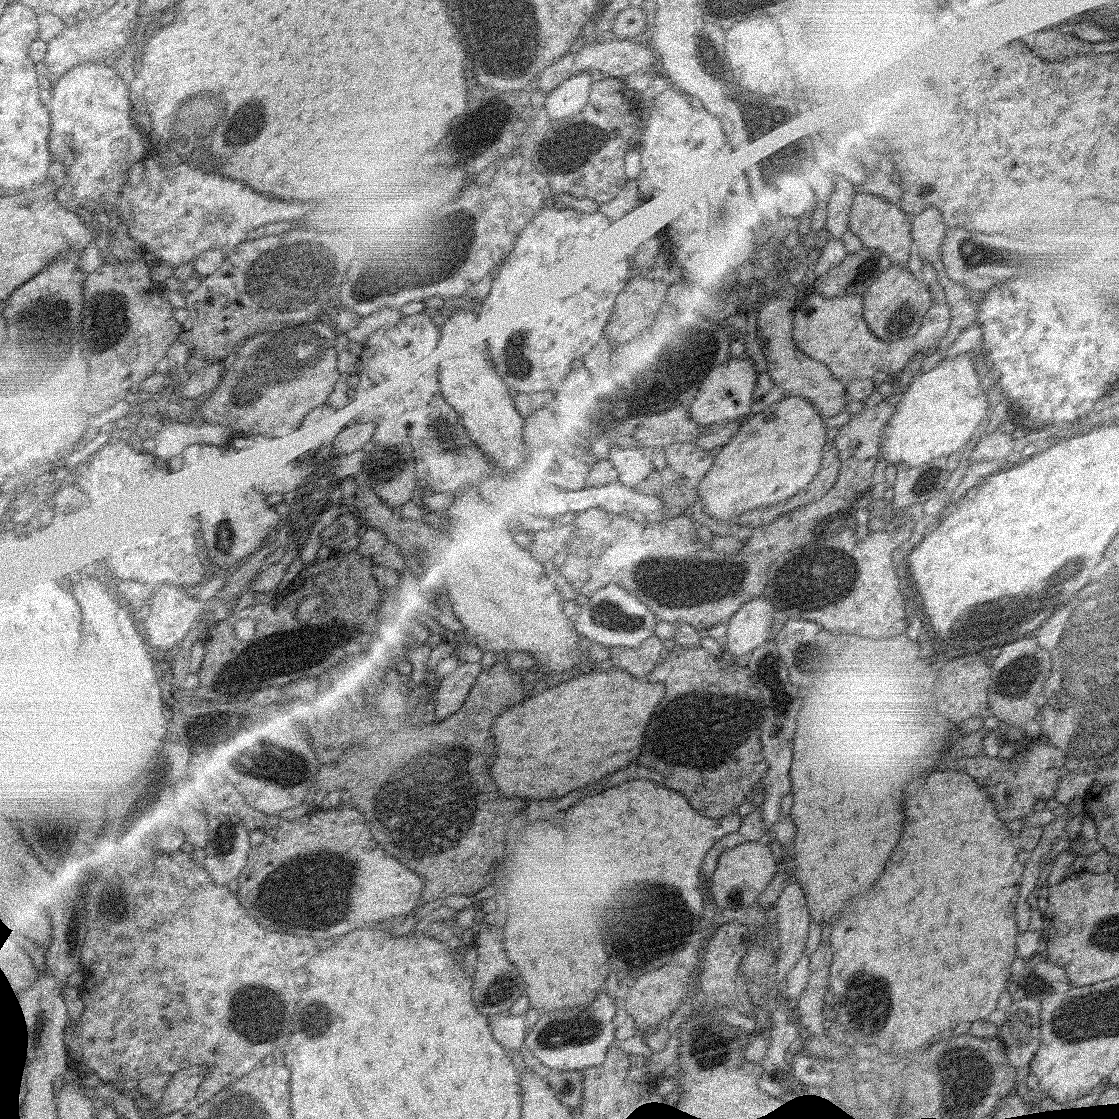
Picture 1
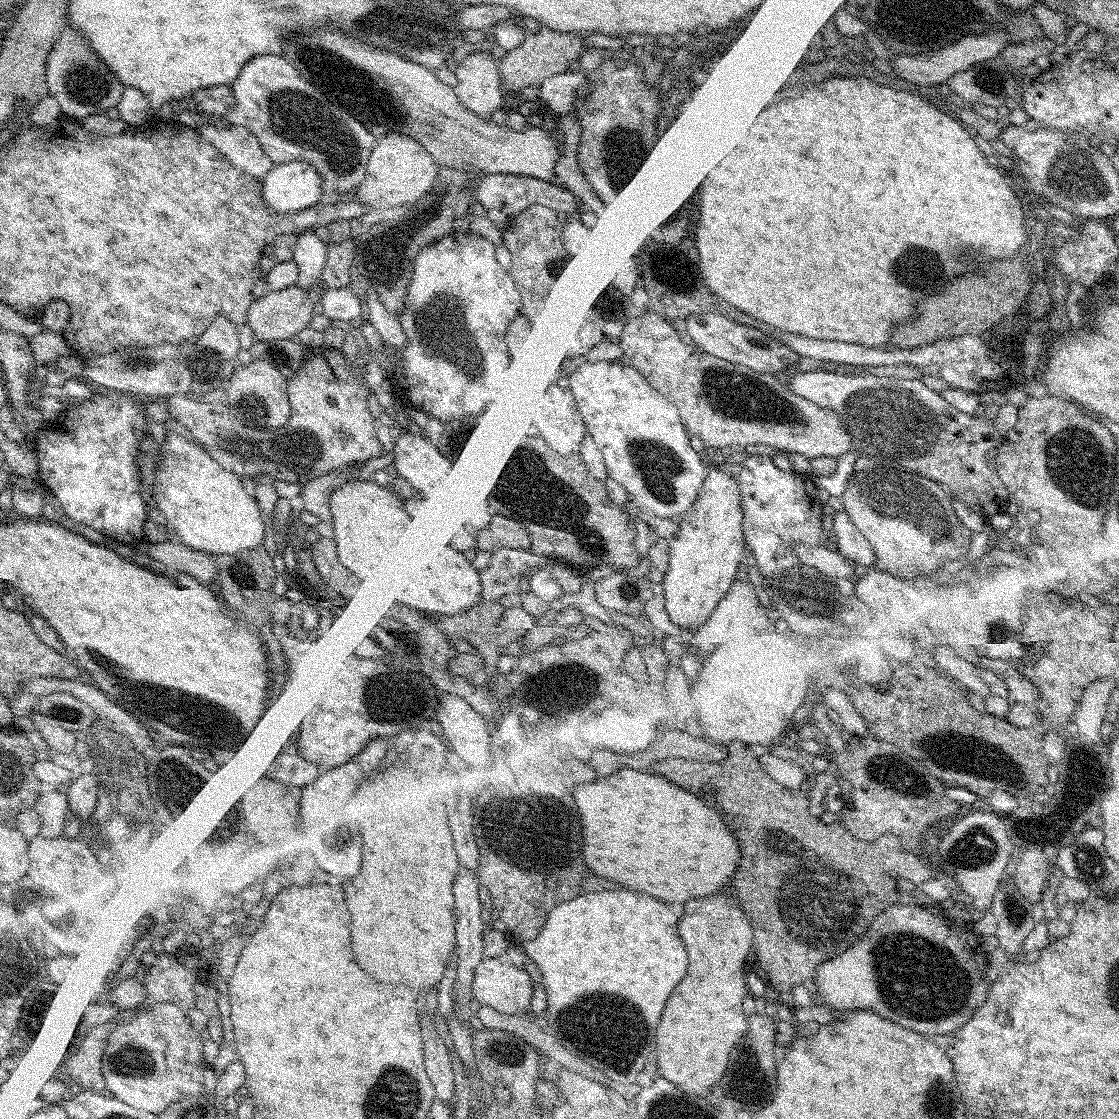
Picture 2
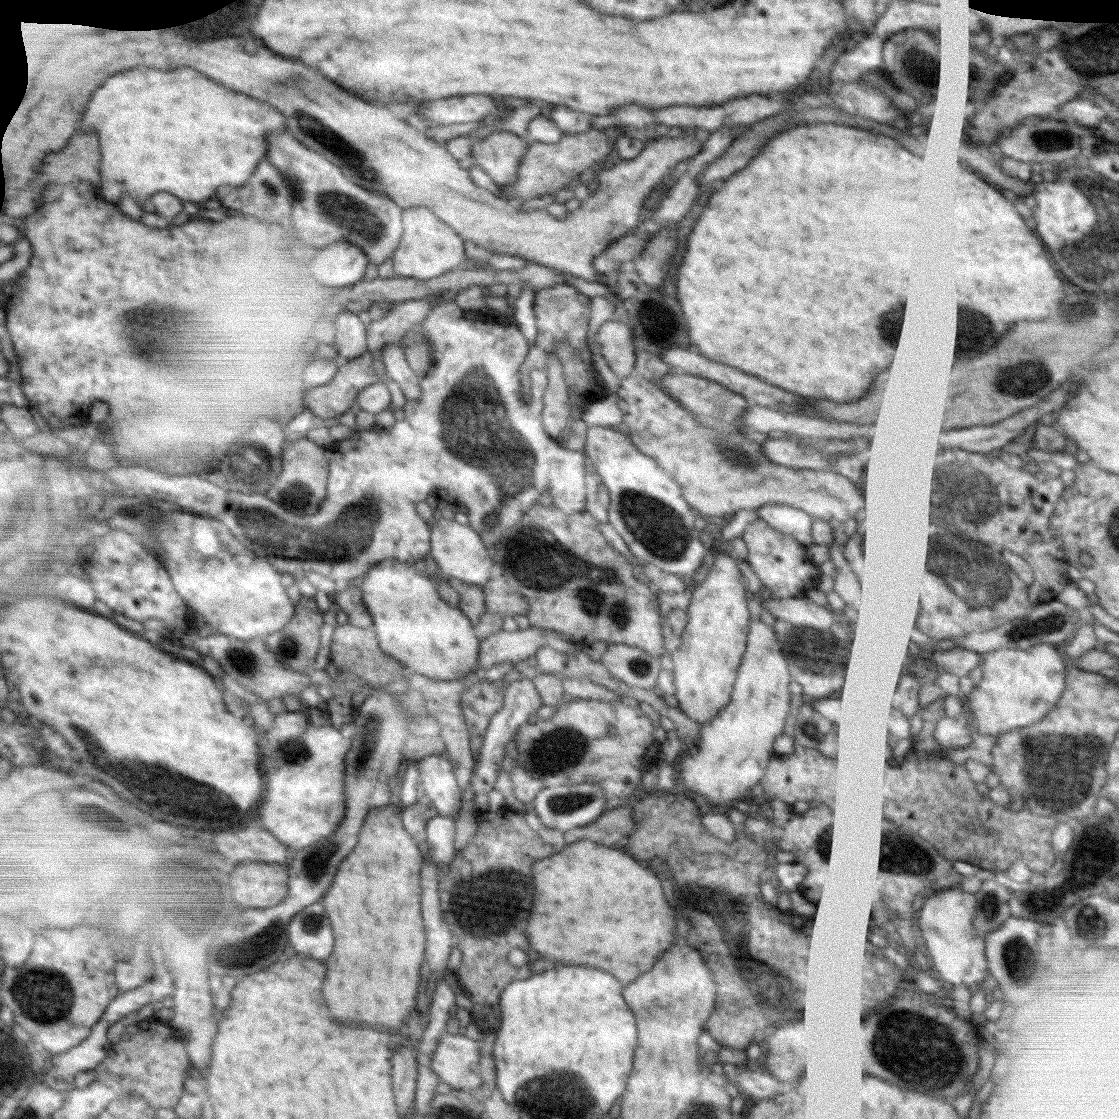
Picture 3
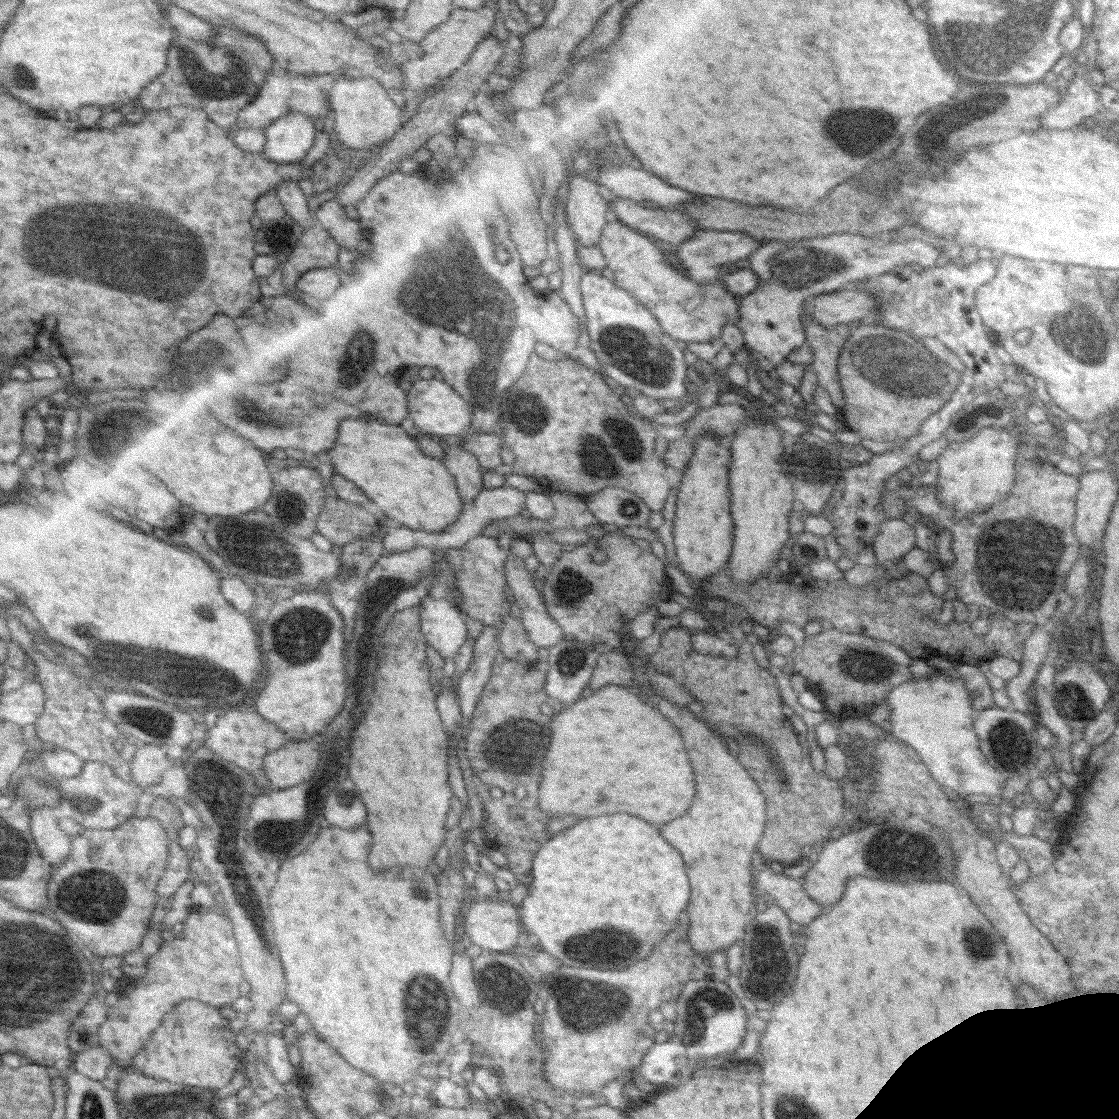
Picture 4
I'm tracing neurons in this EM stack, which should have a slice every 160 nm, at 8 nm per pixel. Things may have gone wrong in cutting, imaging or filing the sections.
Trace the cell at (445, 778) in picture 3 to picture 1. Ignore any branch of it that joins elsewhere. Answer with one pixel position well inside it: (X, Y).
(748, 628)

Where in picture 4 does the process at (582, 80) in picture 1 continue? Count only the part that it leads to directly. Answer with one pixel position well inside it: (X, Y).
(587, 212)

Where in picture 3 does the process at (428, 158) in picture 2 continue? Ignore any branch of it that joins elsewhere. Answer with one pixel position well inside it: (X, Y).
(430, 248)

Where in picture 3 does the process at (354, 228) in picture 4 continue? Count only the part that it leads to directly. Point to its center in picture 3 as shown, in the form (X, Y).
(396, 366)

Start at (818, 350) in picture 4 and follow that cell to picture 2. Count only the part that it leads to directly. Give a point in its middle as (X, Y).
(848, 541)

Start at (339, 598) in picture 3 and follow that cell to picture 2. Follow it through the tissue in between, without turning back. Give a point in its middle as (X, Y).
(317, 495)

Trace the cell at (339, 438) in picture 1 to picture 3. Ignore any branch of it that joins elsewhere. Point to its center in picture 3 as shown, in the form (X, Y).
(798, 611)

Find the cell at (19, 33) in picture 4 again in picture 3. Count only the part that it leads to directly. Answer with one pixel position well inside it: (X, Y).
(177, 131)

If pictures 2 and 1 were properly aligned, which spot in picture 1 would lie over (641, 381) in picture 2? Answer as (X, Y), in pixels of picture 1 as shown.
(537, 228)

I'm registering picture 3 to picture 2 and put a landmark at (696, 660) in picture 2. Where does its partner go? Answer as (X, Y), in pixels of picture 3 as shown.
(679, 723)

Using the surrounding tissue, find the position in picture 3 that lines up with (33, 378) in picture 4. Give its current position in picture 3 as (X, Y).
(76, 462)

